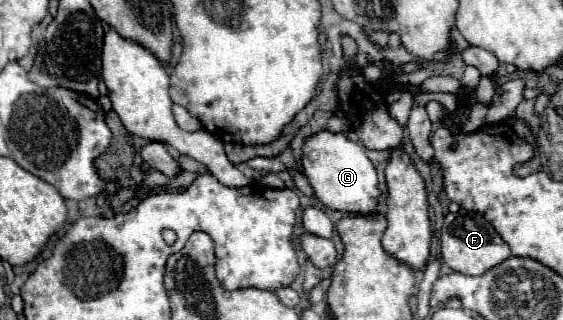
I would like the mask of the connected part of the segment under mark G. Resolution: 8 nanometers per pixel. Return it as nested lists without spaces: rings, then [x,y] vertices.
[[[328,130],[316,132],[304,140],[302,146],[302,172],[308,178],[316,198],[340,212],[350,214],[374,214],[378,212],[378,176],[368,160],[364,148],[344,134],[332,134]]]

